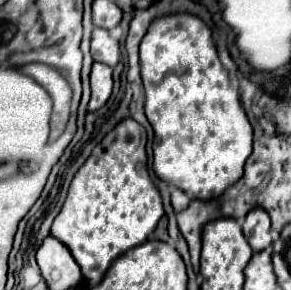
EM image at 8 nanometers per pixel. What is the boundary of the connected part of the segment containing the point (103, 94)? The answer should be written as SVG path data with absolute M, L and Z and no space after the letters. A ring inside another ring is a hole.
M94 63L90 73L90 85L92 85L92 97L88 103L88 111L96 111L108 101L112 93L112 67Z

